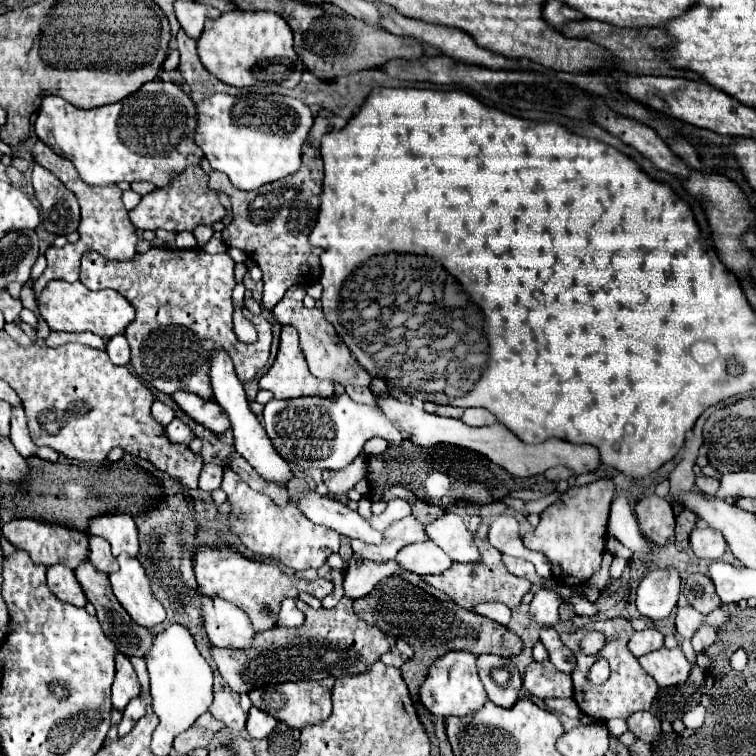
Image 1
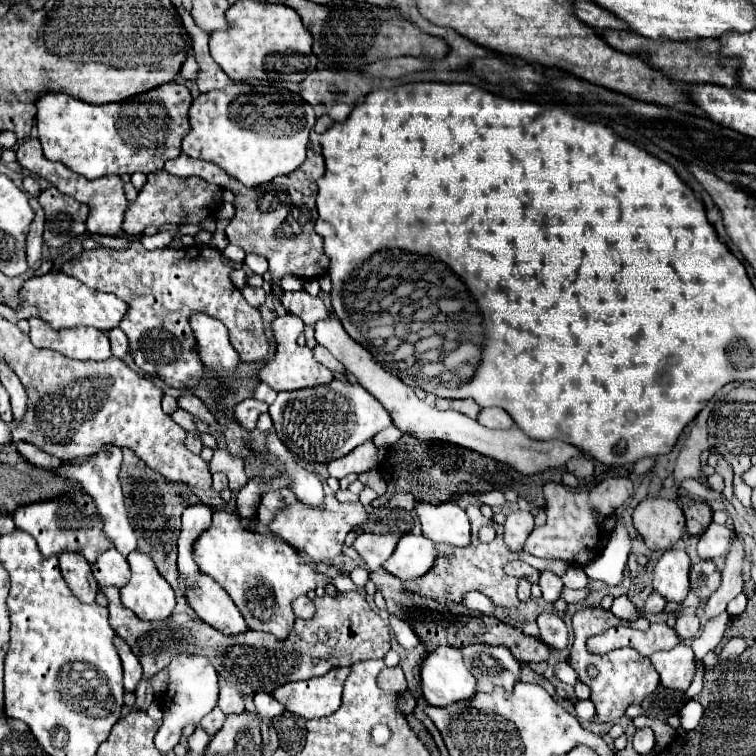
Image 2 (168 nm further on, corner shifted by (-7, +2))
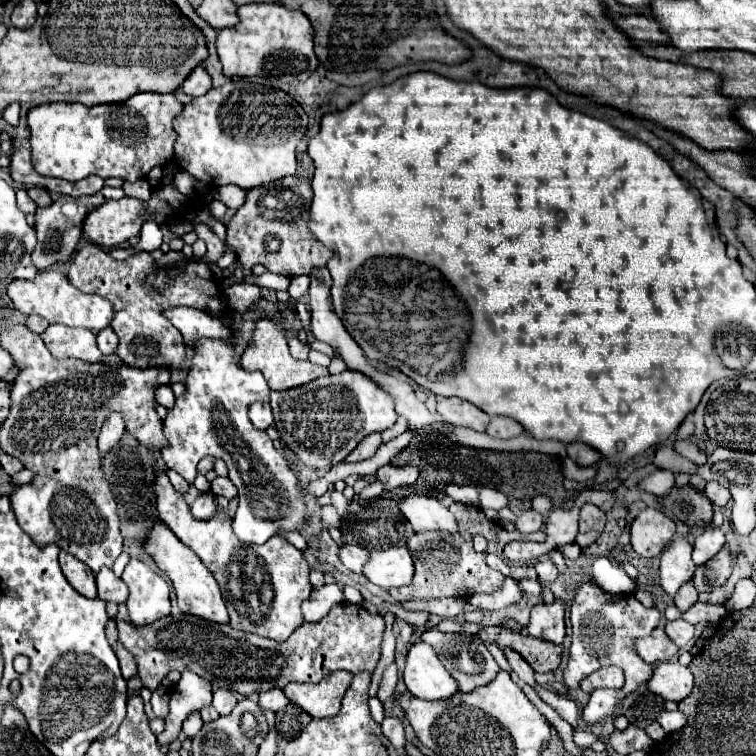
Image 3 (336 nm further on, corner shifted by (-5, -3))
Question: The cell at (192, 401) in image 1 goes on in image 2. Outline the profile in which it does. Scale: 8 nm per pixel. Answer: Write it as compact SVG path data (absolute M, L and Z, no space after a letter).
M245 399L245 401L241 401L233 407L233 415L237 417L237 421L239 421L243 427L247 427L249 431L253 431L253 429L257 427L259 415L261 415L261 413L267 413L267 409L269 409L269 405L263 403L263 401Z

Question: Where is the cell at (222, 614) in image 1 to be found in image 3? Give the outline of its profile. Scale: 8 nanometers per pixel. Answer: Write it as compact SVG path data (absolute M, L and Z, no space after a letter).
M157 524L157 528L153 528L153 532L149 534L147 552L153 556L157 566L173 582L173 588L175 588L175 594L177 594L177 604L179 604L181 612L199 616L199 618L209 620L209 622L229 624L229 614L227 614L225 602L221 598L221 592L219 592L219 586L217 586L213 574L201 564L201 560L197 560L197 556L189 548L185 548L177 540L177 536L165 524Z

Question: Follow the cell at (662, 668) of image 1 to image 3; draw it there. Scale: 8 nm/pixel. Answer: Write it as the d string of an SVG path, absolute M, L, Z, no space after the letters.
M667 660L655 666L647 686L653 694L659 694L665 700L681 702L693 688L693 674L677 660Z

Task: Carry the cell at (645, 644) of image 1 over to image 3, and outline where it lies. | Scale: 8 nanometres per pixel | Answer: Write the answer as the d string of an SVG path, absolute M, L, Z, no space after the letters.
M655 628L649 636L645 638L637 638L633 642L637 654L647 662L647 664L655 664L655 662L663 662L669 660L671 656L675 656L679 652L679 648L669 640L669 636L665 634L663 628Z

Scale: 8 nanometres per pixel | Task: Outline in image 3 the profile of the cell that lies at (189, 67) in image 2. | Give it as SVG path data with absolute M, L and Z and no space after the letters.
M197 66L197 68L185 78L185 82L183 82L183 86L181 86L181 90L183 90L185 94L189 94L189 96L201 96L201 94L205 94L209 88L211 88L211 80L209 80L209 74L205 72L203 66Z

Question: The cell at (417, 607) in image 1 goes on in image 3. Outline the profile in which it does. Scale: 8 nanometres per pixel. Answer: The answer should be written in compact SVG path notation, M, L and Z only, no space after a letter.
M489 626L481 628L477 636L483 642L497 644L499 648L515 650L535 672L553 672L561 662L561 646L531 638L523 632L511 632L501 626Z

